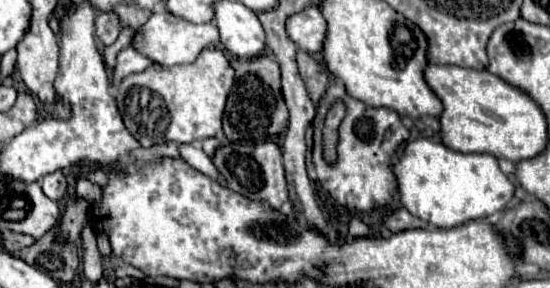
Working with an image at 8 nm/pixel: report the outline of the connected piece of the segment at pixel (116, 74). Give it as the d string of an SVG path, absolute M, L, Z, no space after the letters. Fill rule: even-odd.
M126 48L116 58L116 66L112 70L112 86L116 86L124 76L134 74L134 72L142 72L152 64L154 64L154 60L138 54L134 48Z

